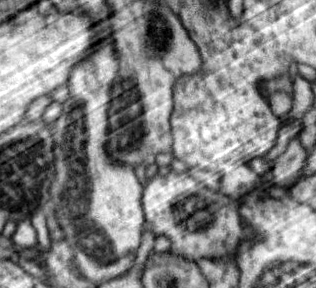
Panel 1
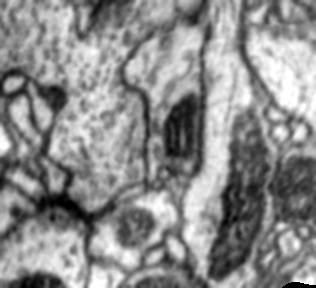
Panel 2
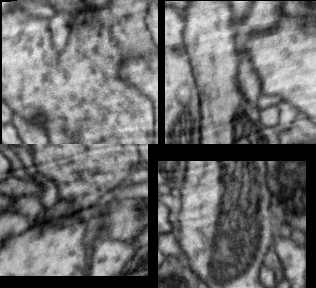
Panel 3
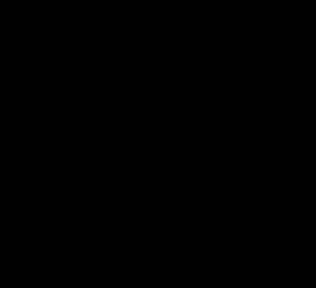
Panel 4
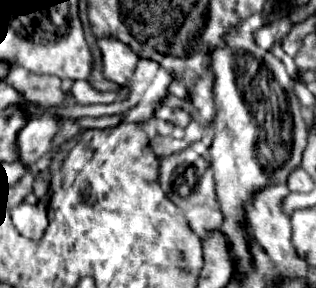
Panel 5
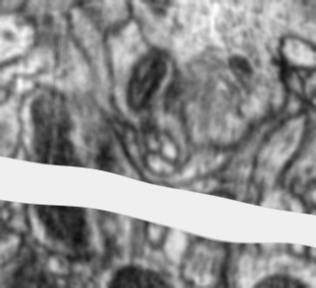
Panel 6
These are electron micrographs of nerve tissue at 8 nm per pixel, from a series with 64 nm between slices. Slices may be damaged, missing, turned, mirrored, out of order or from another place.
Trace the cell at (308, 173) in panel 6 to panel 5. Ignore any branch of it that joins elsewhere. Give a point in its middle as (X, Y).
(0, 148)

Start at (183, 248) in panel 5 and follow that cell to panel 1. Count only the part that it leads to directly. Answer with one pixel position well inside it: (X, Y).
(220, 116)

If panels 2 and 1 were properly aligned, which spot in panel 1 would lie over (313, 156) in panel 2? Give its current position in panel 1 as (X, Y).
(12, 139)

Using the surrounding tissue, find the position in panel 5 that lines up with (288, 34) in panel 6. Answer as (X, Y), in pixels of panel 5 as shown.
(36, 241)

